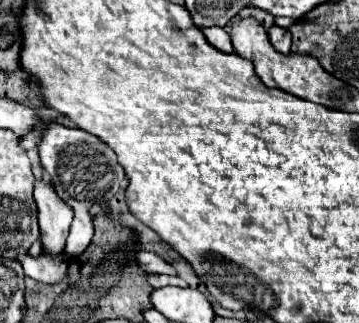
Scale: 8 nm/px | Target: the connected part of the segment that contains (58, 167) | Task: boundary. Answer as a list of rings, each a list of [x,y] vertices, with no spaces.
[[[47,123],[37,133],[39,133],[37,149],[39,149],[41,165],[49,173],[51,185],[57,191],[57,195],[75,211],[75,219],[73,219],[73,225],[67,237],[67,247],[65,247],[65,255],[75,257],[75,255],[81,255],[93,239],[93,223],[91,223],[91,217],[87,215],[89,209],[93,205],[99,205],[111,199],[119,191],[121,181],[125,179],[125,173],[123,173],[123,167],[117,163],[115,153],[91,133],[85,133],[75,127],[65,127],[59,123]]]

